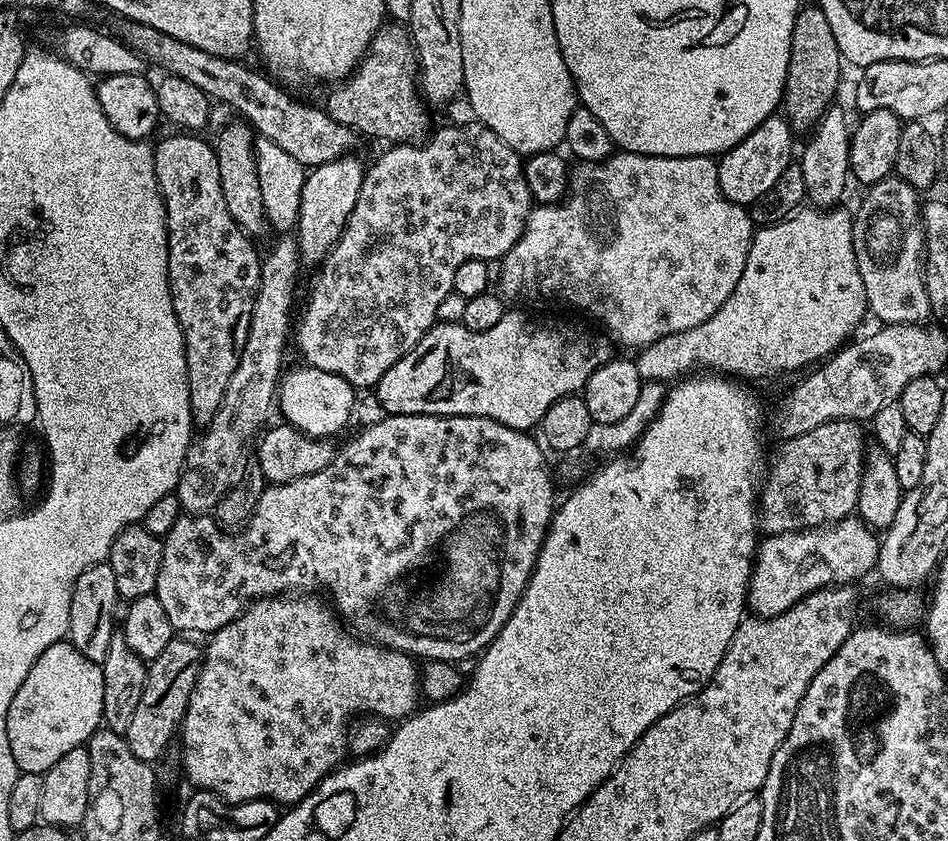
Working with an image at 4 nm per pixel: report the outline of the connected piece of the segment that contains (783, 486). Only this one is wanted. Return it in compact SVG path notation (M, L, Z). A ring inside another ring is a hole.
M827 420L822 426L814 426L814 430L779 445L781 448L773 460L771 457L770 471L758 492L758 528L761 533L777 536L783 532L801 532L804 528L820 528L855 513L866 451L866 439L860 428L863 427L855 420Z

